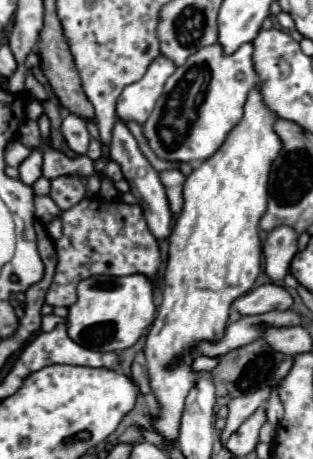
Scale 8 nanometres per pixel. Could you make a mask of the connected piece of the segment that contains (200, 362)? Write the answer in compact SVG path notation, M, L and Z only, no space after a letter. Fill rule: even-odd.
M198 356L195 357L192 363L192 371L200 372L200 371L212 371L218 363L218 358L208 358L206 356Z

